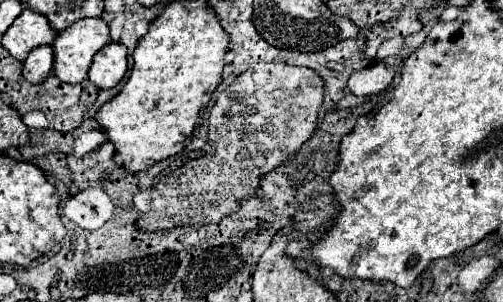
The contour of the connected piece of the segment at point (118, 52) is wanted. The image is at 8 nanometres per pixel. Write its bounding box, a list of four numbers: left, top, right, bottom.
[89,42,127,88]

